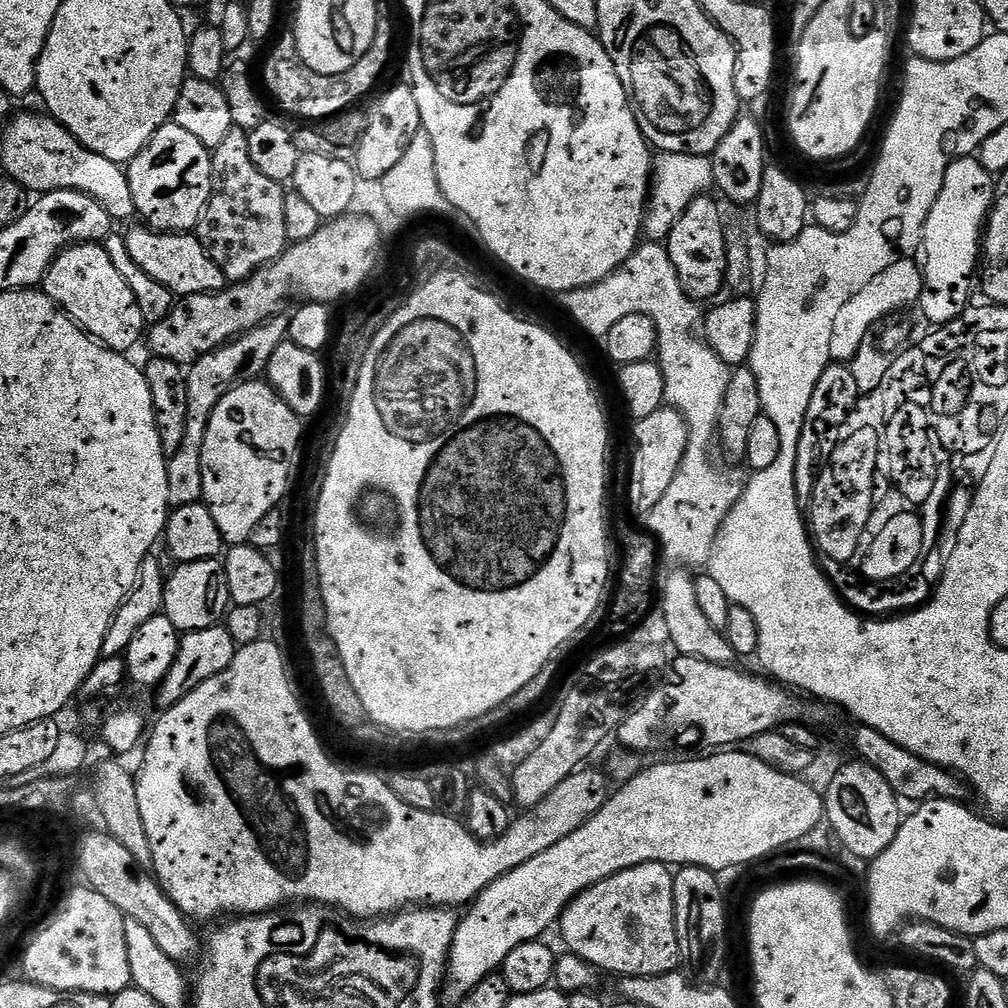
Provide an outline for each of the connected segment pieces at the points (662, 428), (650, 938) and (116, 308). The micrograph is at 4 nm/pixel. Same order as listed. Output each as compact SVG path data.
M665 406L654 410L650 418L635 421L636 457L632 460L632 508L641 514L647 514L662 502L662 494L674 482L674 474L678 474L678 466L682 466L682 458L686 454L688 427L677 408Z
M639 864L598 882L568 904L558 921L559 928L560 936L564 939L563 947L581 956L601 973L613 972L616 978L623 978L661 976L677 971L681 963L676 929L673 869L667 864Z
M103 243L74 244L64 249L48 268L42 281L42 291L84 329L93 340L112 348L115 352L131 353L136 343L141 343L146 332L142 310L134 298L126 278L118 274L110 262Z

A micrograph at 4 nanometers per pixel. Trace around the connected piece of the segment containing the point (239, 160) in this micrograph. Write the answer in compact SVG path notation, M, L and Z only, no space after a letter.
M232 127L230 134L218 142L212 153L212 181L210 182L210 198L202 218L196 223L194 235L200 239L202 250L218 266L225 281L239 282L250 278L259 268L265 268L274 262L288 247L290 241L286 234L286 206L284 202L285 185L274 182L274 178L266 178L258 166L250 159L250 142L248 132L243 128Z

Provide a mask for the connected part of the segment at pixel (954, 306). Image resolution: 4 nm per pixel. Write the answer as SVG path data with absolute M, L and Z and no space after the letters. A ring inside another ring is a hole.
M975 145L973 151L960 152L949 161L946 173L941 176L938 197L931 204L923 227L926 282L932 288L934 322L938 322L938 325L956 324L972 310L984 310L978 308L982 304L996 308L994 302L997 298L987 290L990 222L986 220L990 219L992 211L988 202L994 202L994 198L990 198L990 184L982 172L982 162L978 156L980 152L982 146Z

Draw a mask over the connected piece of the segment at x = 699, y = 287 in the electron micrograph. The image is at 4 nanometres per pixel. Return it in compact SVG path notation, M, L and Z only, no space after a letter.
M705 194L694 198L690 206L674 222L666 241L670 262L678 274L682 290L691 300L705 302L715 301L721 291L725 291L724 271L726 270L726 238L724 237L725 217L720 217L720 208Z

